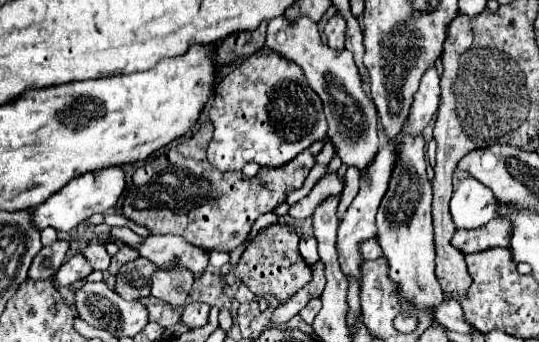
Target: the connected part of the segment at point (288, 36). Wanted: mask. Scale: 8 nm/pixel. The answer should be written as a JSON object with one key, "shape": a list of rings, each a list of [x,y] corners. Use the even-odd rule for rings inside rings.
{"shape":[[[278,16],[268,22],[266,46],[276,52],[282,52],[288,60],[302,66],[308,84],[322,98],[324,112],[330,124],[328,138],[332,140],[336,154],[348,166],[358,166],[364,170],[380,148],[378,140],[378,116],[372,98],[362,88],[362,80],[358,68],[348,50],[332,50],[328,48],[318,32],[318,24],[310,22],[310,18],[298,18],[298,22],[290,22],[284,16]]]}

